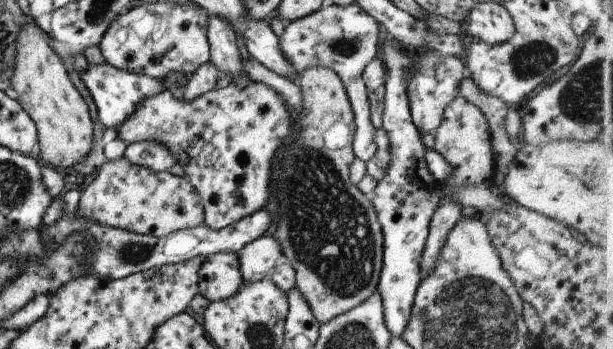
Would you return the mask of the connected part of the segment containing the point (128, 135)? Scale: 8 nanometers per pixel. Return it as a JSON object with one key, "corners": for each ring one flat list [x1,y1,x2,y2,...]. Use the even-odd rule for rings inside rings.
{"corners":[[251,82,247,87,233,83,214,89,197,97,195,101,175,99,170,88,141,101,135,113,125,119,115,131,117,138,127,144,141,141,157,141,169,149,175,161,183,165,186,177,197,189,204,207,205,223,213,231,221,231,266,207,271,193,271,161,275,151,291,135,291,109,275,89,261,82]]}

